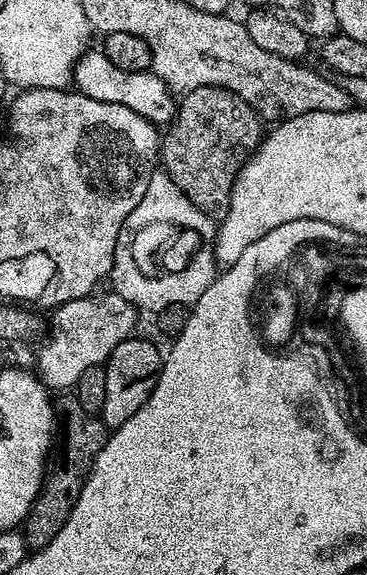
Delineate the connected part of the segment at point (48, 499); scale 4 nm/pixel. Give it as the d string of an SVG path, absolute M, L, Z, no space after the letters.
M61 393L55 399L54 405L58 427L58 449L44 475L44 483L40 485L40 494L34 500L28 517L22 523L24 543L32 552L46 548L46 544L50 544L50 540L54 540L54 536L58 536L62 524L66 524L66 520L82 492L84 481L92 472L94 460L98 456L98 452L102 452L106 437L106 427L103 421L97 415L86 412L86 408L82 408L82 404L78 404L75 393Z

